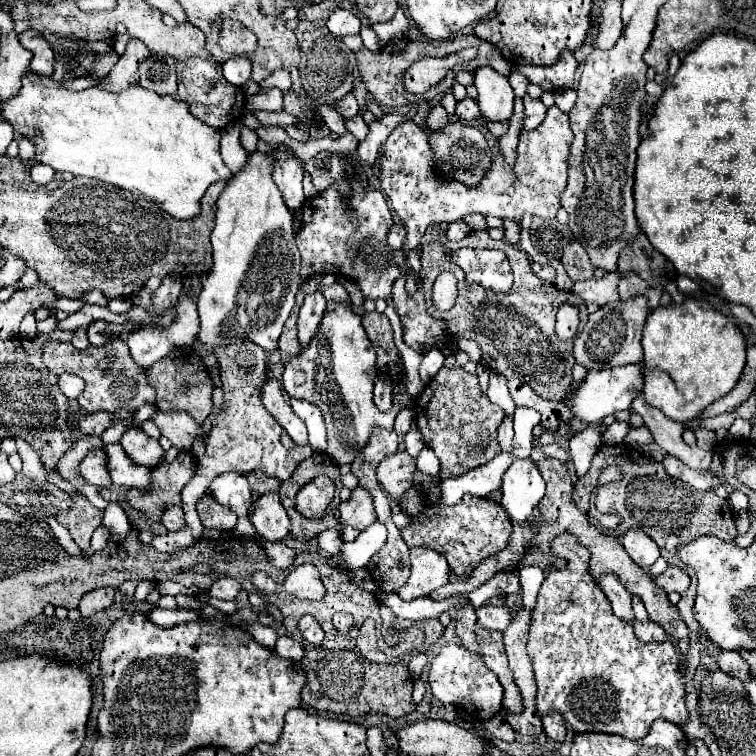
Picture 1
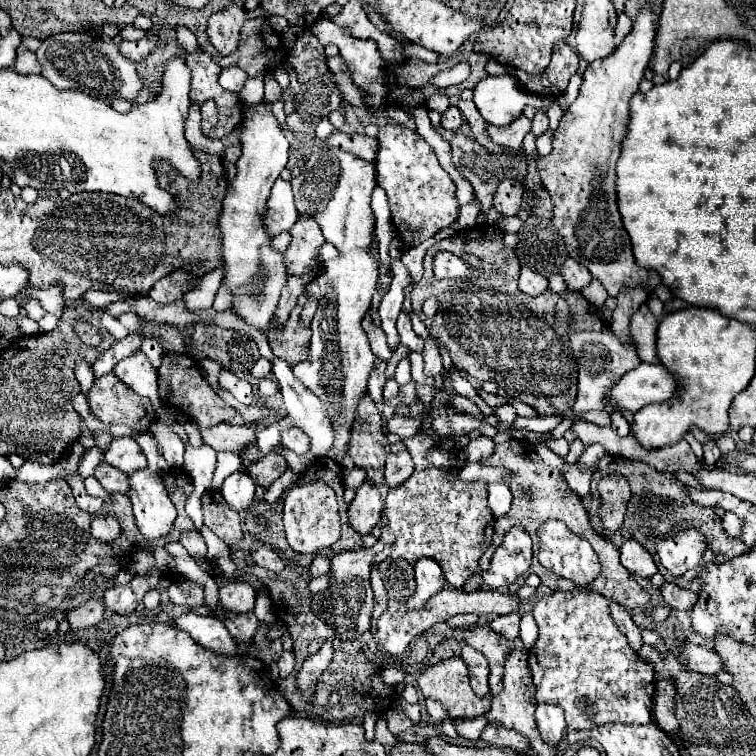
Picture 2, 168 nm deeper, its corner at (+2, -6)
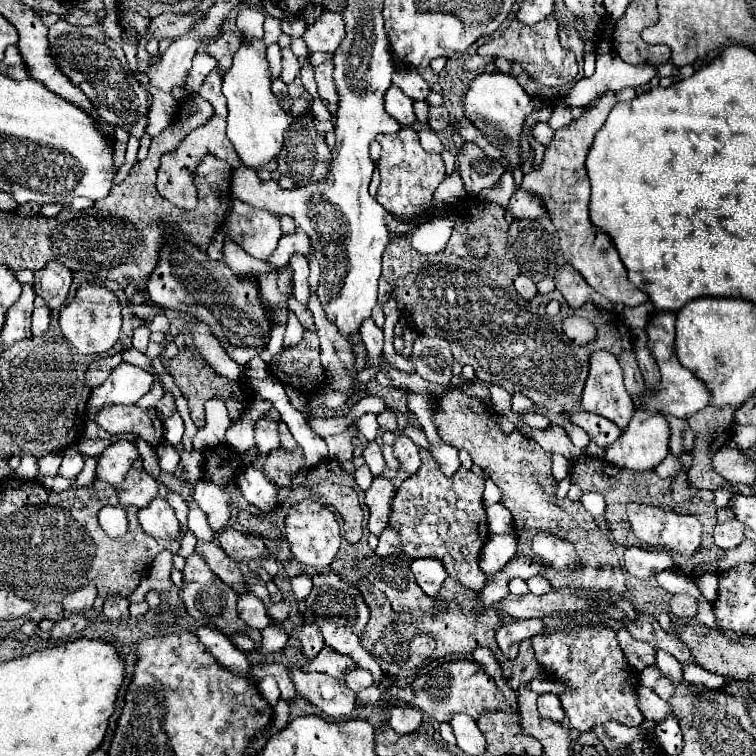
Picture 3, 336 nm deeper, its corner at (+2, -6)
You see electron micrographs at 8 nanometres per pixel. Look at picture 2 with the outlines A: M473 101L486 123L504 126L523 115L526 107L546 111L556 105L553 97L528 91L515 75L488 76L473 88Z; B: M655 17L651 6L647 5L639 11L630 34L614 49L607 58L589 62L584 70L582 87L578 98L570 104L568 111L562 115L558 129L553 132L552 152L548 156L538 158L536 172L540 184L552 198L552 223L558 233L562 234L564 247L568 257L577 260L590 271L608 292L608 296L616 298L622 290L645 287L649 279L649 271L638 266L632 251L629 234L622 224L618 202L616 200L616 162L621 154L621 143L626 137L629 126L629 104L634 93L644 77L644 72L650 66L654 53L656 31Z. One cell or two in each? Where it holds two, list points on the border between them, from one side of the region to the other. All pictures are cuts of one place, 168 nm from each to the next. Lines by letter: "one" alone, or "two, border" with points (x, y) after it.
A: one
B: one

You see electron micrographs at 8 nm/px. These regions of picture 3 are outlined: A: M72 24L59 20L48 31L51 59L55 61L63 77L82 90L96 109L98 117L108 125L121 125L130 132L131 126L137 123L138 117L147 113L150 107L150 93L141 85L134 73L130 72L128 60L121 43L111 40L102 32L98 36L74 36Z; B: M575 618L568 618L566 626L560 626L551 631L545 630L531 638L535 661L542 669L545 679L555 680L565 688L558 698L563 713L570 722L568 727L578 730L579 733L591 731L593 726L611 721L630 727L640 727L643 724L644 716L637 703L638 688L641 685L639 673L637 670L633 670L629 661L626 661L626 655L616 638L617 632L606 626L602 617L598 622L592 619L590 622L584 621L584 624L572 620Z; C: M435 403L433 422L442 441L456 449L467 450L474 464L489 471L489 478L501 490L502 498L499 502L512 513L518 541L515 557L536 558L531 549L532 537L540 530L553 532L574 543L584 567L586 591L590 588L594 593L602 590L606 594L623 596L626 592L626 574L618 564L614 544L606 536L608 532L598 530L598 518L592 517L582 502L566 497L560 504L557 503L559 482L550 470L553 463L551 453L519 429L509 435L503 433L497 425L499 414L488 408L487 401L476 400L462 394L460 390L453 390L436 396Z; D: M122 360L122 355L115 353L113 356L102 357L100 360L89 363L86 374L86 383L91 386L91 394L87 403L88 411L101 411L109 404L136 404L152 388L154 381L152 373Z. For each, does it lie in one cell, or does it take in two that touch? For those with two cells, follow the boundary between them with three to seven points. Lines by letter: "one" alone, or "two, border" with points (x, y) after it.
A: one
B: one
C: one
D: two, border (122, 362), (113, 368), (109, 376), (102, 383), (91, 389)

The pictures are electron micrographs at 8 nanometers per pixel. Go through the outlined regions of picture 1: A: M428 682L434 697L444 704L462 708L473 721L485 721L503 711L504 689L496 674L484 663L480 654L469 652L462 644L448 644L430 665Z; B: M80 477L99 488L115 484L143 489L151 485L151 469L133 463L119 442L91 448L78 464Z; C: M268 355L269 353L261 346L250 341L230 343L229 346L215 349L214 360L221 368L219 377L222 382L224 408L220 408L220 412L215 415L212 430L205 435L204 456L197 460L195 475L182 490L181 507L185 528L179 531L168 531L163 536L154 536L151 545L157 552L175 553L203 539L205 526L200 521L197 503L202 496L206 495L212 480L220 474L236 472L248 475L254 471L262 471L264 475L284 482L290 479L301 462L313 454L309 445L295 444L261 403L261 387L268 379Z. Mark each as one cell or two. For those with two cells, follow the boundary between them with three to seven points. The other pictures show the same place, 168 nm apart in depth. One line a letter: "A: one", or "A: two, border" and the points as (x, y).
A: one
B: two, border (99, 448), (105, 455), (105, 467), (111, 484)
C: one

